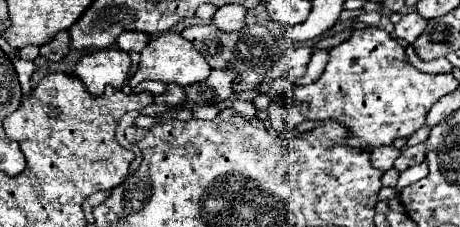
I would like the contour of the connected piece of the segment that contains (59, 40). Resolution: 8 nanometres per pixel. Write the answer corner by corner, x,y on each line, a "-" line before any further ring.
59,31
49,43
41,45
41,55
43,57
65,57
69,53
69,33
67,31

